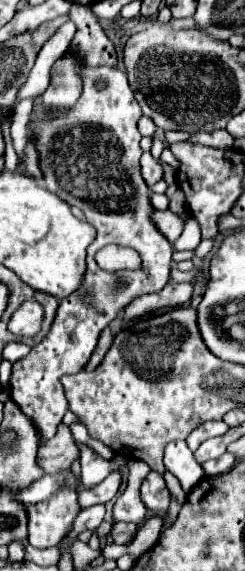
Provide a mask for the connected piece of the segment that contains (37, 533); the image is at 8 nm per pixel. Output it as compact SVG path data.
M60 489L54 497L28 505L28 541L30 545L38 547L38 549L48 549L54 547L62 541L62 537L70 531L74 517L80 513L80 505L78 505L78 495L72 489Z

